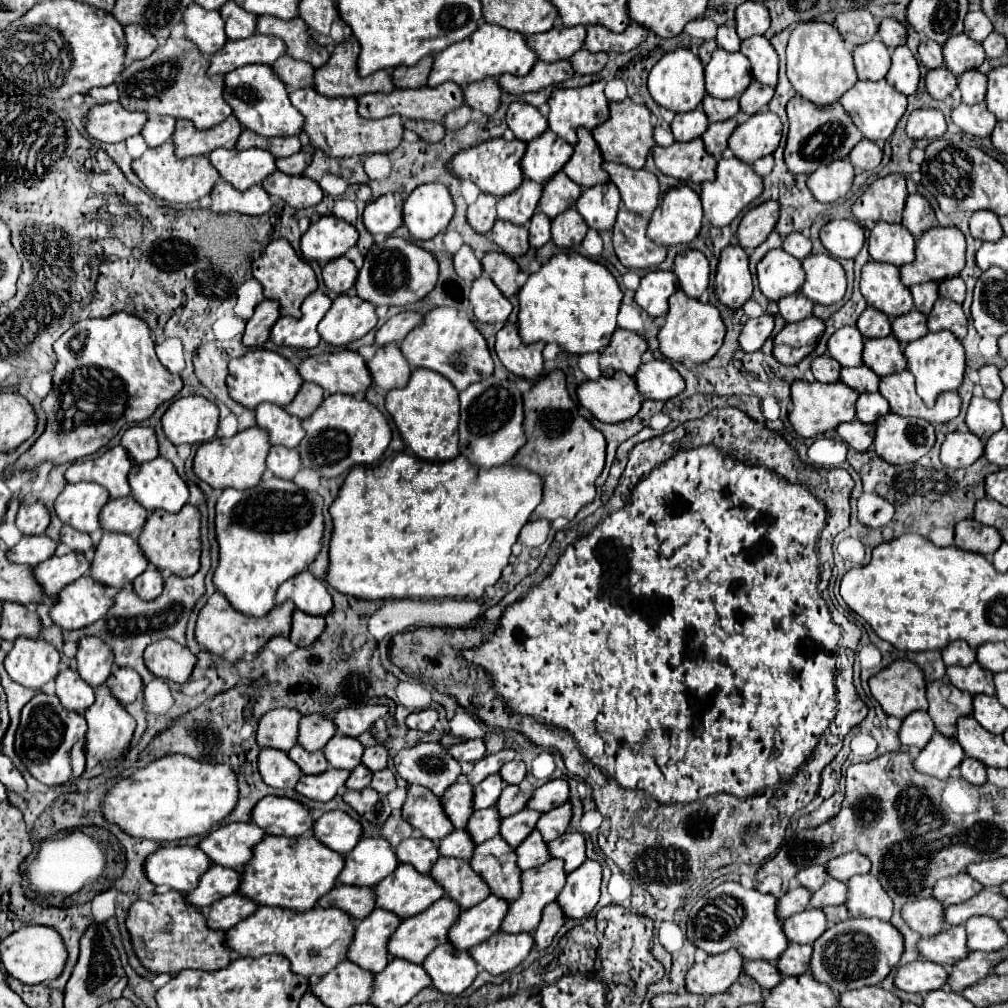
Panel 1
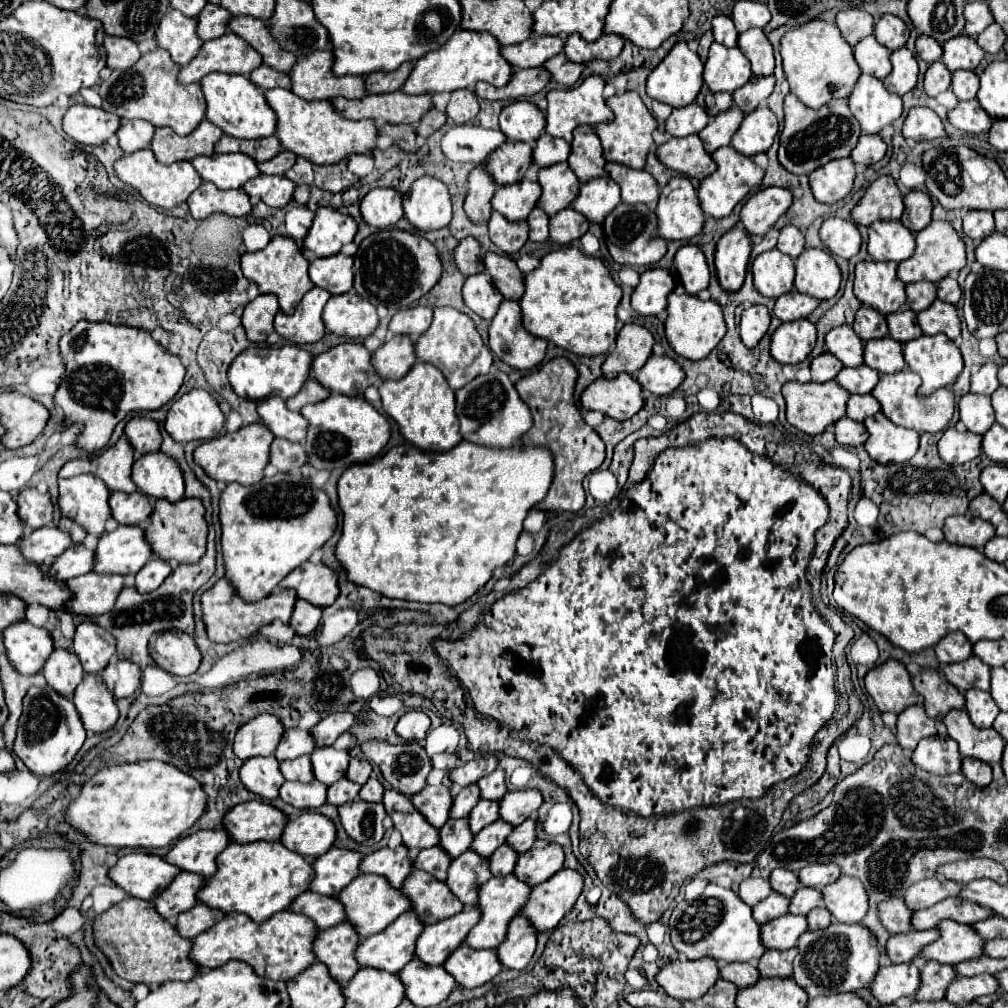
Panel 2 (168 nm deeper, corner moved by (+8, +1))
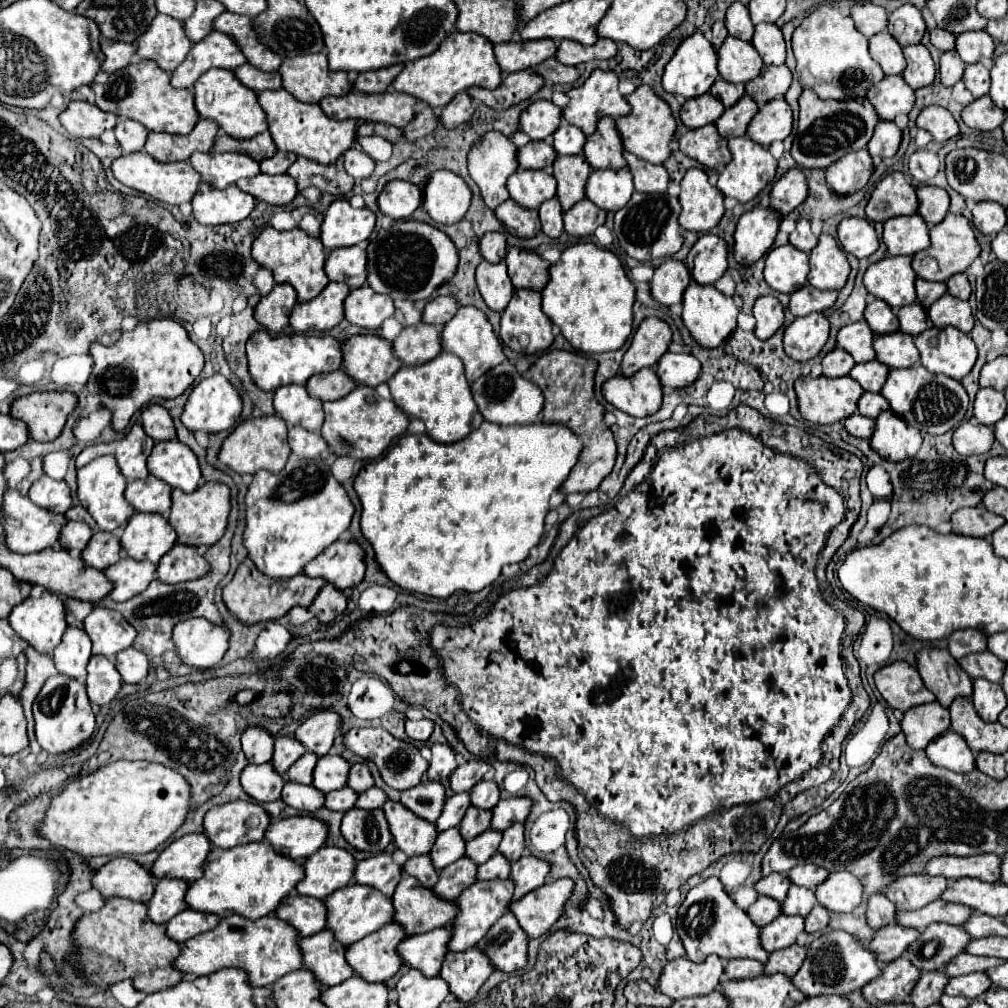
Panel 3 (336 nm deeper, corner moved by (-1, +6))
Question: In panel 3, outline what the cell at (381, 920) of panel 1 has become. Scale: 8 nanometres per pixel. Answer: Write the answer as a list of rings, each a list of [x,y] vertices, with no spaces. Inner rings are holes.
[[[323,929],[315,935],[301,939],[301,951],[305,969],[311,969],[323,985],[337,985],[353,975],[349,963],[345,961],[345,945],[333,941],[333,933]]]

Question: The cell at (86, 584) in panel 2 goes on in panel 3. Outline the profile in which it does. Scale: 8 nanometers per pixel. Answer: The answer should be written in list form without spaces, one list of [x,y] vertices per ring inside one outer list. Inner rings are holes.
[[[125,557],[107,567],[105,575],[113,583],[109,597],[113,601],[127,601],[149,587],[149,583],[155,579],[155,565],[149,561],[135,561]]]

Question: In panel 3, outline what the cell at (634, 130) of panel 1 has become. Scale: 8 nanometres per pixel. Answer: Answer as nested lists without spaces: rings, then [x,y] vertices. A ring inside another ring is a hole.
[[[649,85],[637,87],[631,95],[625,97],[627,103],[631,105],[631,113],[617,119],[617,131],[623,139],[623,147],[633,153],[635,157],[641,157],[643,161],[649,163],[663,163],[669,157],[669,141],[675,133],[675,119],[671,115],[669,105],[655,95],[655,91]]]

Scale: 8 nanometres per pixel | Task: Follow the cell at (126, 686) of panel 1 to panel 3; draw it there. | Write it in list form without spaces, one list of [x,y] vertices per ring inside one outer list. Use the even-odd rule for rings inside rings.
[[[135,647],[121,651],[115,659],[115,665],[125,683],[139,683],[147,677],[147,671],[149,671],[149,661],[145,653],[137,651]]]

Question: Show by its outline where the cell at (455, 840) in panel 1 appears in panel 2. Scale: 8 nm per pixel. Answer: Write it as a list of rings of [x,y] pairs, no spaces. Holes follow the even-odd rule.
[[[434,846],[428,850],[420,850],[420,854],[414,858],[414,868],[424,870],[424,872],[432,874],[432,878],[444,882],[450,862],[452,860],[448,858],[448,854],[444,854],[438,846]]]

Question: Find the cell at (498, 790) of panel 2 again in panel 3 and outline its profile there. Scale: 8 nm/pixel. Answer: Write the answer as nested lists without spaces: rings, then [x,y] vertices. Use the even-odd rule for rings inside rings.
[[[489,779],[489,781],[479,781],[471,789],[471,805],[481,807],[481,809],[493,809],[493,805],[499,803],[499,785]]]

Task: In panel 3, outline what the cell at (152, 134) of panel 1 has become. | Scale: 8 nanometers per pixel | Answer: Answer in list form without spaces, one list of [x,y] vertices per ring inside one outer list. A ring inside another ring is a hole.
[[[119,119],[115,129],[117,129],[117,141],[119,141],[123,153],[141,151],[145,147],[149,131],[141,123],[137,123],[133,119]]]

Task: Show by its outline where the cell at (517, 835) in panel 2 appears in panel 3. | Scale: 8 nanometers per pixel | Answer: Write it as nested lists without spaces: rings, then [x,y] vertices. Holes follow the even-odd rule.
[[[517,823],[511,825],[505,833],[503,833],[503,841],[499,845],[499,853],[503,853],[511,863],[517,861],[525,851],[525,825]]]

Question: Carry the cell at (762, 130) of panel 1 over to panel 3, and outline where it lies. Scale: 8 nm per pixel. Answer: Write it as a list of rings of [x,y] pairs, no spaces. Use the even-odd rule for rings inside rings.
[[[773,99],[757,111],[749,123],[747,135],[763,147],[769,147],[773,141],[783,141],[793,127],[791,107],[785,99]]]

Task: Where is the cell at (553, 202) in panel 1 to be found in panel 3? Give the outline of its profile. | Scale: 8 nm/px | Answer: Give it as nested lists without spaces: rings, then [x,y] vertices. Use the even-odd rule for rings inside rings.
[[[583,155],[557,157],[553,163],[553,177],[557,181],[557,199],[563,211],[571,209],[585,197],[585,183],[589,179],[589,163]]]

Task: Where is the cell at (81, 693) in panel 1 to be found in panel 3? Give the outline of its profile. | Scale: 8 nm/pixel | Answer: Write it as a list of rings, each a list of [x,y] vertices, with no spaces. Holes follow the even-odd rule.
[[[69,627],[53,651],[53,661],[59,673],[83,681],[87,677],[87,663],[91,659],[91,641],[83,629]]]

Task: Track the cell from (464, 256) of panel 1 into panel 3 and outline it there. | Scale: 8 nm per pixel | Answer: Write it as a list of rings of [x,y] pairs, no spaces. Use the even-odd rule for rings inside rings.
[[[485,233],[479,239],[479,253],[485,261],[499,263],[505,257],[505,235],[503,233]]]

